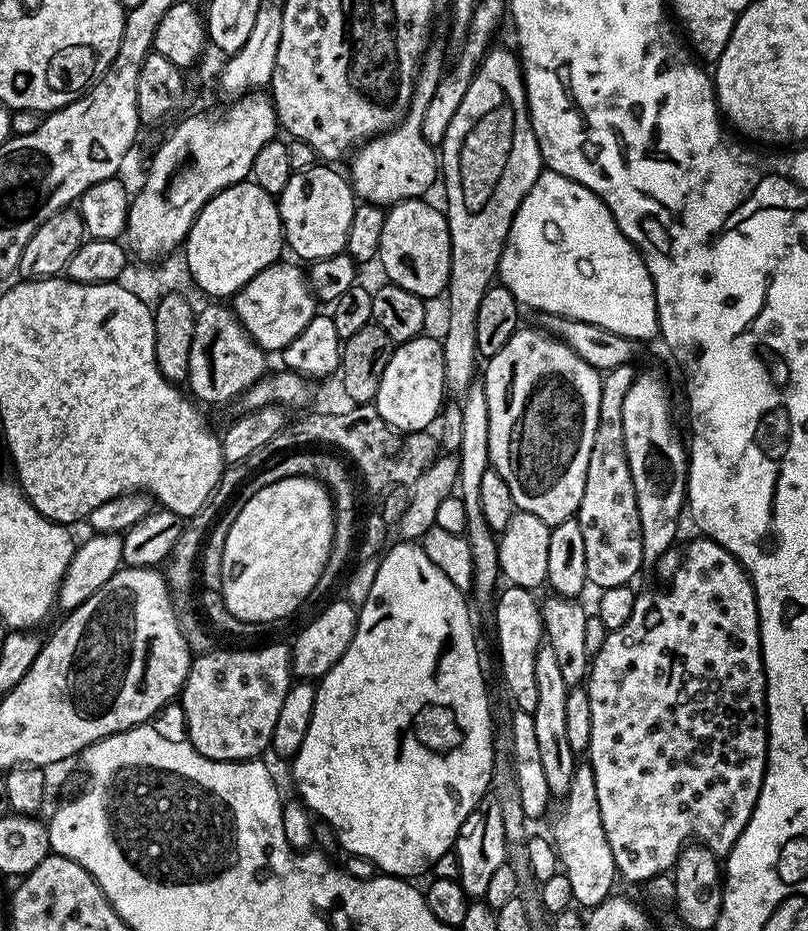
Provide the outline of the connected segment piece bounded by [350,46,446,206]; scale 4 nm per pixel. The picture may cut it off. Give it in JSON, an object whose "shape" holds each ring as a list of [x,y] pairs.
{"shape":[[[435,46],[429,47],[420,61],[416,86],[412,90],[412,102],[403,120],[388,132],[381,132],[379,136],[364,141],[351,153],[350,183],[353,192],[363,203],[391,206],[403,200],[414,200],[423,197],[424,191],[435,180],[437,183],[438,156],[433,145],[428,144],[426,138],[422,138],[422,114],[426,114],[430,98],[434,98],[434,90],[445,68],[443,50]]]}

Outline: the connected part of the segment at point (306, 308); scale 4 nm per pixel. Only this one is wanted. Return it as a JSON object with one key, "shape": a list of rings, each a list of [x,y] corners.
{"shape":[[[284,263],[271,264],[266,270],[254,274],[254,278],[238,289],[230,300],[230,307],[240,319],[240,325],[248,331],[253,342],[268,354],[283,353],[286,345],[306,330],[318,312],[318,301],[312,295],[307,275],[299,272],[294,265]]]}

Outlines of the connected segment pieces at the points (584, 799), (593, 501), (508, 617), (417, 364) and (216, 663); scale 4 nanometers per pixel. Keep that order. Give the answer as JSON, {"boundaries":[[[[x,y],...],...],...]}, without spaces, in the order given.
{"boundaries":[[[[577,767],[562,803],[565,814],[576,817],[573,820],[562,821],[560,829],[557,830],[556,836],[554,835],[558,864],[570,878],[573,901],[577,905],[581,904],[581,909],[591,910],[613,895],[615,888],[612,887],[615,886],[616,880],[618,881],[614,854],[610,854],[610,842],[606,842],[606,830],[602,830],[596,783],[592,777],[591,767]]],[[[624,370],[609,371],[600,385],[598,430],[594,430],[594,446],[590,450],[590,466],[586,470],[586,490],[582,490],[578,513],[582,538],[586,542],[588,584],[596,590],[631,585],[644,564],[638,498],[634,494],[622,442],[622,426],[626,419],[624,399],[630,391],[630,376],[626,373]]],[[[505,587],[495,597],[494,609],[496,608],[496,648],[500,651],[500,670],[504,674],[504,684],[512,695],[515,707],[522,712],[531,712],[534,706],[538,706],[538,686],[534,679],[534,658],[538,654],[544,636],[544,621],[540,618],[541,605],[531,591],[527,588]]],[[[423,334],[415,336],[414,339],[406,341],[405,344],[397,344],[392,349],[392,357],[390,362],[386,362],[386,370],[382,370],[382,382],[378,382],[378,394],[374,401],[378,414],[387,422],[390,427],[395,428],[397,432],[401,434],[407,434],[409,432],[422,432],[431,429],[437,423],[438,417],[441,415],[442,405],[445,403],[444,396],[446,397],[446,389],[444,386],[444,346],[441,341],[435,340],[432,337],[425,336]]],[[[287,643],[268,644],[265,648],[219,648],[195,657],[193,664],[186,668],[184,687],[178,697],[188,723],[186,739],[211,760],[250,760],[259,757],[260,751],[271,745],[282,698],[286,698],[294,683],[292,654]]]]}

